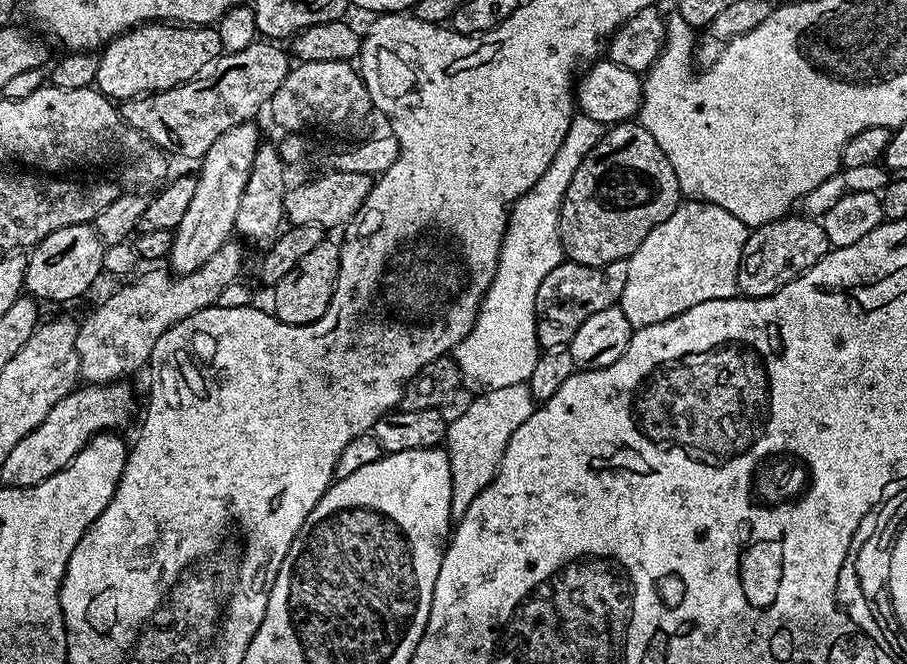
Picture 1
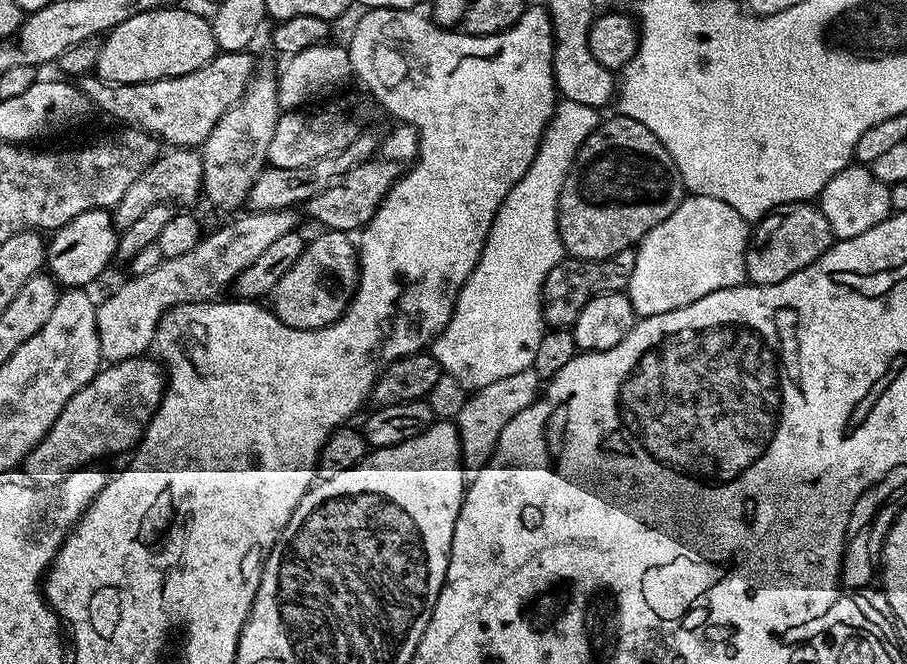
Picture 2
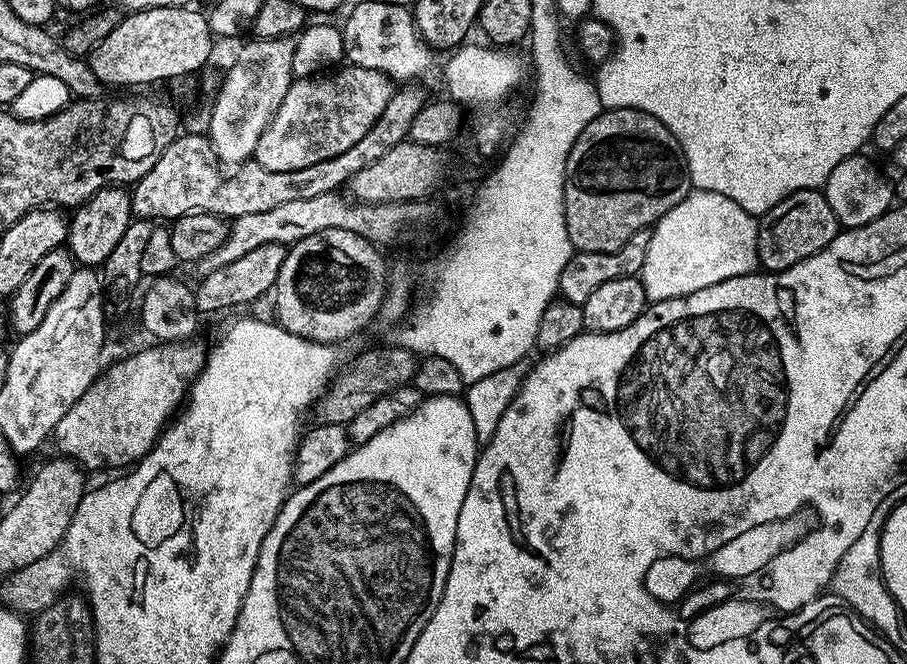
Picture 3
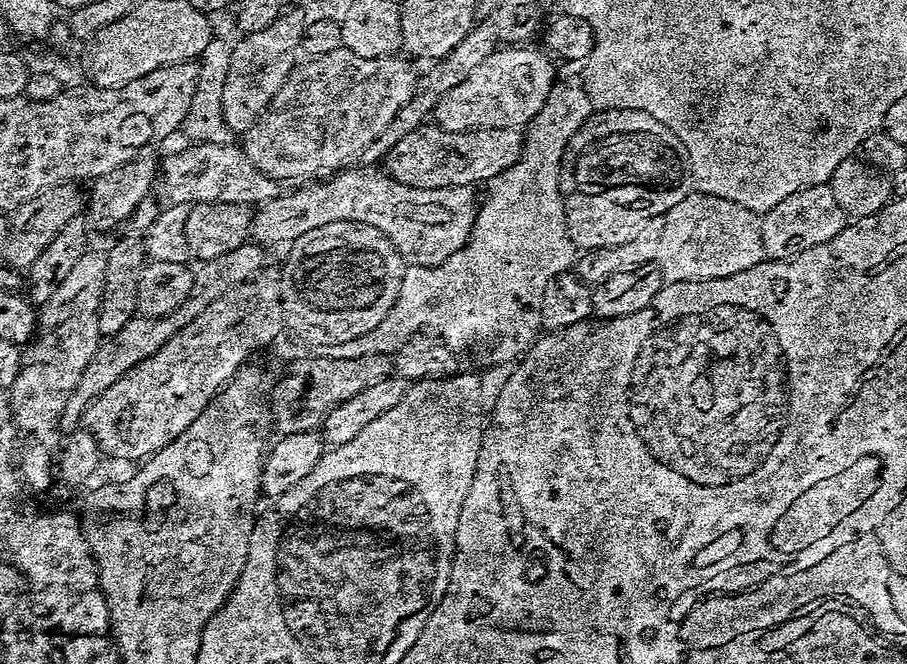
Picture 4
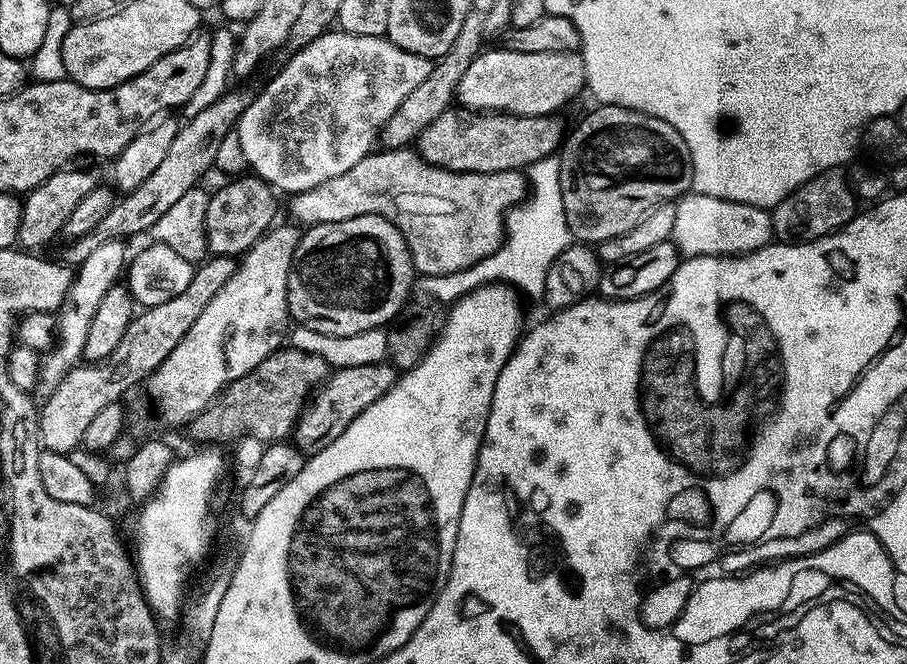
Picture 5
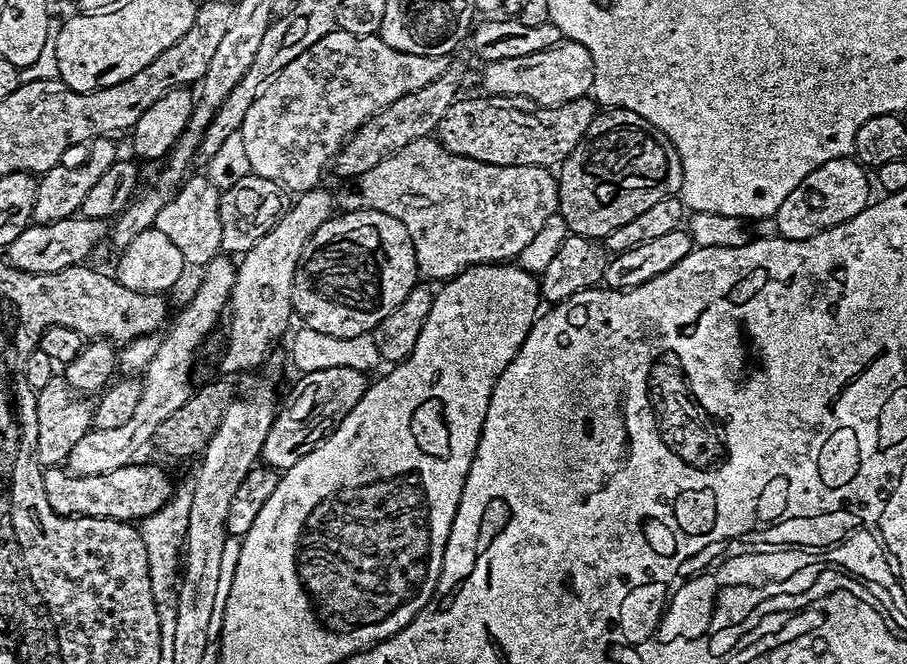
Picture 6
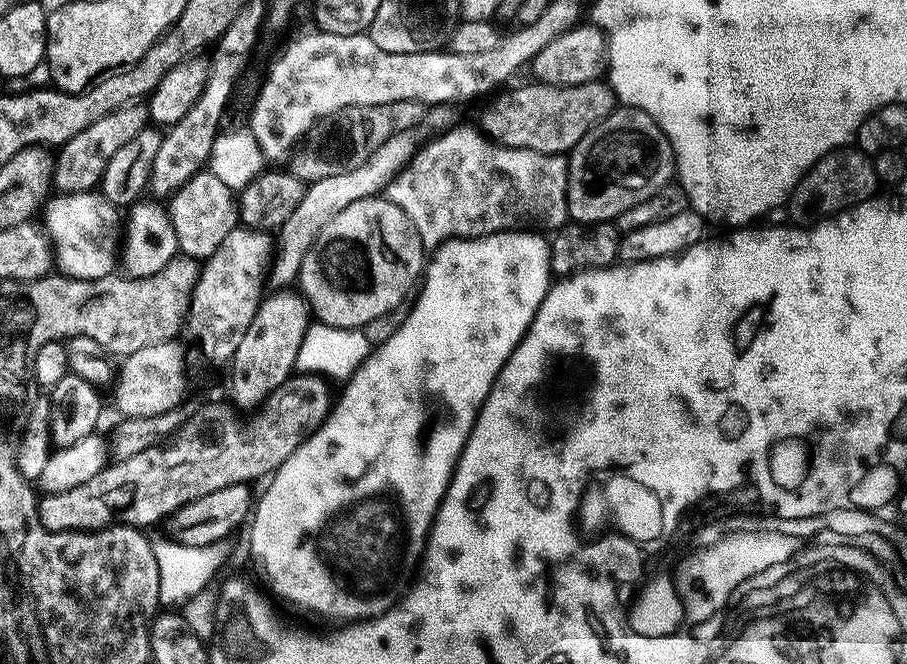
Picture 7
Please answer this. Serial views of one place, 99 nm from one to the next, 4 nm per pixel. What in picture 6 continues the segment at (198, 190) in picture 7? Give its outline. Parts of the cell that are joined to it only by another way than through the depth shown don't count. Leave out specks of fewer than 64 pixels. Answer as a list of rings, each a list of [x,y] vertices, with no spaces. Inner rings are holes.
[[[192,174],[172,193],[170,202],[166,202],[166,206],[162,206],[162,210],[158,213],[154,227],[162,230],[162,234],[166,234],[166,238],[170,238],[174,246],[178,246],[185,265],[203,266],[221,255],[220,193],[221,190],[212,184],[207,175]]]

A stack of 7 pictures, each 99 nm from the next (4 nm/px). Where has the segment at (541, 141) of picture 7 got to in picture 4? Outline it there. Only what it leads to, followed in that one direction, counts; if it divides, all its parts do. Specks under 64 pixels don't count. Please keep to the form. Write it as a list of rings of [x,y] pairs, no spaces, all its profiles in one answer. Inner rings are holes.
[[[434,122],[421,124],[418,130],[410,130],[398,146],[388,151],[386,170],[394,179],[415,188],[453,188],[454,186],[477,186],[483,182],[490,182],[502,170],[514,166],[524,150],[524,137],[514,128],[478,128],[466,132],[451,132],[438,127]]]

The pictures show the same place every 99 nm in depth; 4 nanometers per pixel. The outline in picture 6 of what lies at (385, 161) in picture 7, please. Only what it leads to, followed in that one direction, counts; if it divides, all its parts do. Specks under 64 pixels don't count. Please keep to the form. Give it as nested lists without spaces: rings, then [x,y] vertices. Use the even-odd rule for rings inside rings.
[[[317,186],[310,189],[309,192],[299,193],[293,200],[296,201],[293,204],[291,201],[287,205],[286,211],[277,220],[273,228],[249,252],[243,253],[241,260],[244,261],[239,261],[236,282],[230,301],[230,311],[226,316],[226,324],[228,320],[228,345],[225,346],[224,357],[220,360],[220,368],[224,372],[240,372],[239,374],[242,374],[247,370],[255,369],[252,367],[263,360],[264,355],[268,352],[268,347],[287,330],[288,319],[293,319],[292,283],[300,255],[306,246],[306,242],[310,242],[310,238],[318,230],[318,226],[322,226],[325,220],[333,215],[334,196],[331,196],[324,189],[324,186]]]

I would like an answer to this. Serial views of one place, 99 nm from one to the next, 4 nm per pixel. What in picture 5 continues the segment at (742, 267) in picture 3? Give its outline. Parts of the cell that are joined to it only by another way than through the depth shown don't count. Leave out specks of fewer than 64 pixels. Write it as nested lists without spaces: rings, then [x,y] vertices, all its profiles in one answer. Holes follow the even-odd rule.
[[[688,194],[676,204],[672,240],[681,257],[742,256],[773,243],[774,229],[769,209],[730,202],[713,196]]]

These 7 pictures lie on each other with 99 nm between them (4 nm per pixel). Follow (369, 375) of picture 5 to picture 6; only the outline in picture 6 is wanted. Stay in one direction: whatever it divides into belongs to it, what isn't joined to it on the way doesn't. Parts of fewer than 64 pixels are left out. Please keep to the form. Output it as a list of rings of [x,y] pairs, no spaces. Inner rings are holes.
[[[350,366],[305,372],[302,379],[304,404],[292,404],[289,408],[281,407],[266,434],[266,442],[260,451],[260,460],[267,467],[283,470],[294,466],[294,462],[310,454],[310,450],[314,450],[316,445],[331,434],[340,417],[358,404],[358,398],[362,398],[370,383],[365,373]]]

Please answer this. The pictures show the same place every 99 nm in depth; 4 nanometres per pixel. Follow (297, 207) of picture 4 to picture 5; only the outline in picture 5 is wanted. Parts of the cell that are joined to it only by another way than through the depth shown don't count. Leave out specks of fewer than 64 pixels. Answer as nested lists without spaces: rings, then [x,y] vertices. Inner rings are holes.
[[[407,148],[378,150],[350,166],[346,174],[314,186],[314,190],[295,193],[292,200],[293,221],[304,226],[346,222],[346,218],[381,216],[386,218],[404,236],[412,255],[412,267],[427,278],[449,276],[466,270],[487,256],[493,256],[506,235],[506,217],[525,199],[530,185],[520,170],[505,172],[454,172],[451,168],[438,168],[428,163],[419,151]]]

